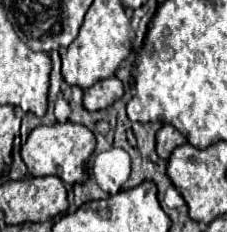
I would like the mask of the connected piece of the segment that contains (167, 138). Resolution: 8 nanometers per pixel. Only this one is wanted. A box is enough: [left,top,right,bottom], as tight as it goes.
[156,125,186,161]

